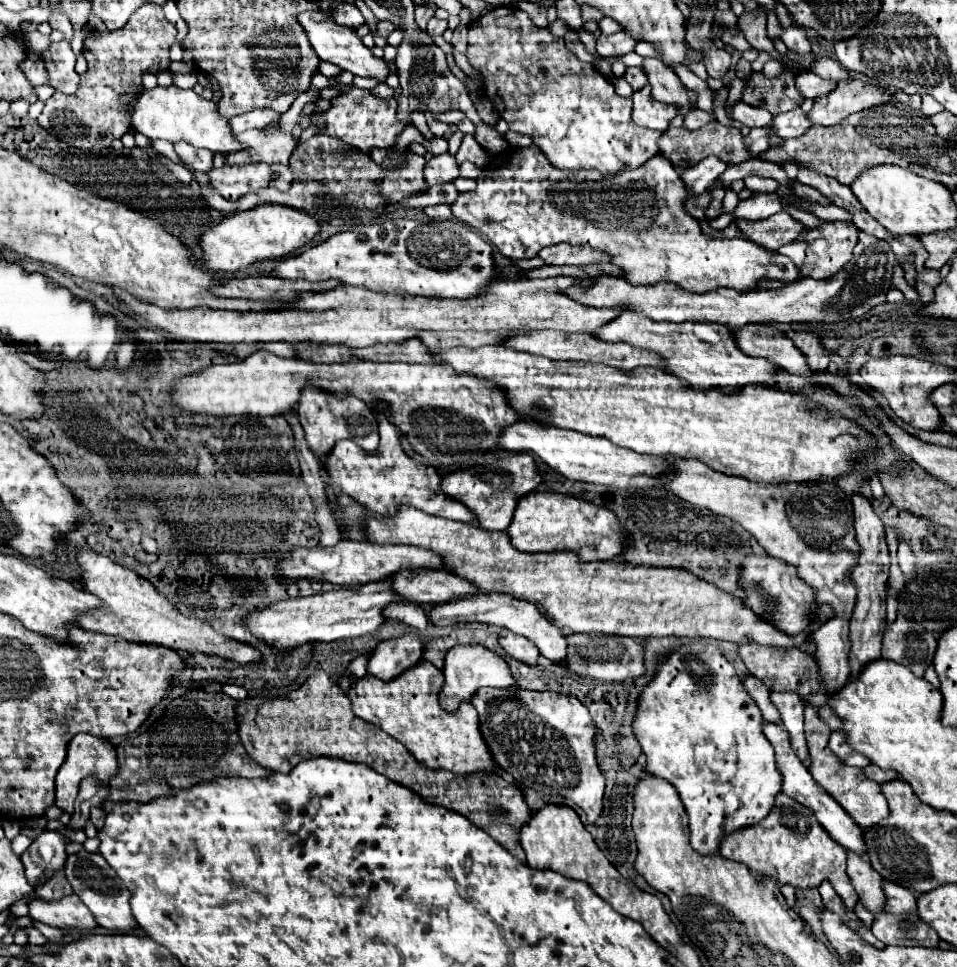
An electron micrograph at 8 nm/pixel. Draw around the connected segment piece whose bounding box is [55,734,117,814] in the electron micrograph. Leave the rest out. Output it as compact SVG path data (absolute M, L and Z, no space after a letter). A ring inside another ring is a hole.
M77 734L71 738L71 742L67 746L67 758L55 778L55 804L63 812L69 812L69 814L73 812L73 802L75 802L77 790L79 790L79 782L89 774L97 776L103 782L109 782L109 778L113 774L117 774L117 754L115 754L109 740L97 738L93 734Z

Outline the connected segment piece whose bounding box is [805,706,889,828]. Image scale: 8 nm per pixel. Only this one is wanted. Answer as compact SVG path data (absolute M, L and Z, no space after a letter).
M805 706L805 738L807 738L807 748L809 748L809 758L811 758L811 766L809 766L809 774L813 776L813 780L823 786L827 790L827 794L831 798L835 798L835 802L853 818L855 824L859 824L861 828L869 828L879 824L887 814L887 800L881 794L881 788L877 782L865 778L861 768L851 768L845 766L843 762L839 762L835 758L835 754L831 754L827 740L829 740L831 730L819 720L817 710L813 710L811 706Z

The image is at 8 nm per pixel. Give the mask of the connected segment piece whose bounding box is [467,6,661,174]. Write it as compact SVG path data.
M513 6L493 8L491 14L479 16L469 24L469 64L481 74L489 96L499 100L497 112L509 124L509 130L533 138L533 144L563 170L595 168L601 174L615 174L627 166L637 168L651 156L659 154L657 140L661 132L639 128L631 120L631 98L617 96L613 84L599 74L597 68L585 66L565 46L563 38L555 38L549 28L537 28L525 12Z

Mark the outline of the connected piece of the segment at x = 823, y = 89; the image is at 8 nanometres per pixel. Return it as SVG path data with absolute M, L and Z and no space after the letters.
M810 70L796 75L796 85L805 98L819 98L833 90L837 82L827 82Z

